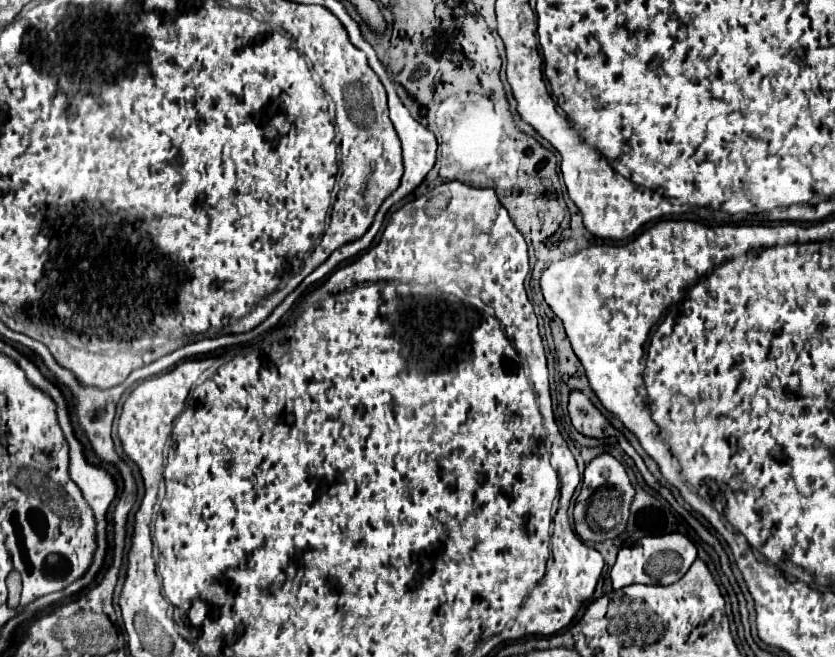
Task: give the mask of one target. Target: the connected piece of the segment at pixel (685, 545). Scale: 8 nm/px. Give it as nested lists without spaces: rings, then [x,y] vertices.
[[[671,532],[663,536],[643,536],[635,544],[619,550],[617,562],[611,568],[613,590],[619,590],[631,584],[661,584],[661,586],[673,584],[685,576],[685,572],[695,562],[695,558],[697,558],[695,544],[679,532]]]

